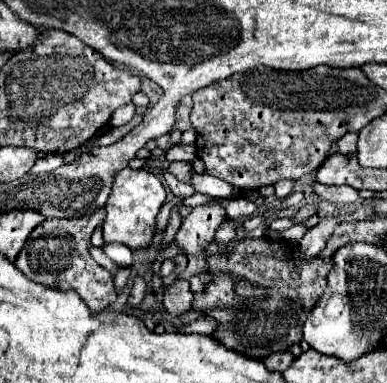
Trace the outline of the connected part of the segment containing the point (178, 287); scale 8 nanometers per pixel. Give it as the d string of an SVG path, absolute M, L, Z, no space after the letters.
M177 279L163 293L163 309L169 315L173 315L173 317L191 311L191 303L193 303L193 293L189 289L189 281L187 279Z

